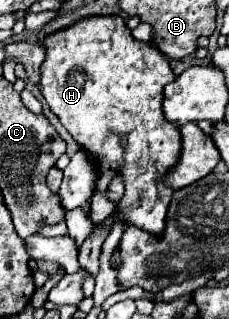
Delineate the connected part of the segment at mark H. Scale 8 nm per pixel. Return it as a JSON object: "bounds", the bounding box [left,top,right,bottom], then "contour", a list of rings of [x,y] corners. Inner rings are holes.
{"bounds":[40,16,180,234],"contour":[[[88,16],[72,26],[58,30],[44,38],[46,60],[40,66],[42,94],[48,100],[50,110],[58,116],[64,128],[74,140],[88,150],[100,164],[100,180],[90,200],[90,220],[102,222],[108,216],[122,216],[128,224],[134,224],[146,232],[162,234],[166,210],[172,198],[172,188],[162,182],[162,176],[176,164],[180,154],[180,132],[176,124],[168,122],[162,112],[162,90],[176,76],[168,64],[168,58],[152,44],[140,42],[132,36],[130,28],[120,16]],[[134,132],[134,146],[128,146],[128,136]],[[120,172],[124,176],[124,198],[120,204],[112,204],[104,196],[108,180]]]}

